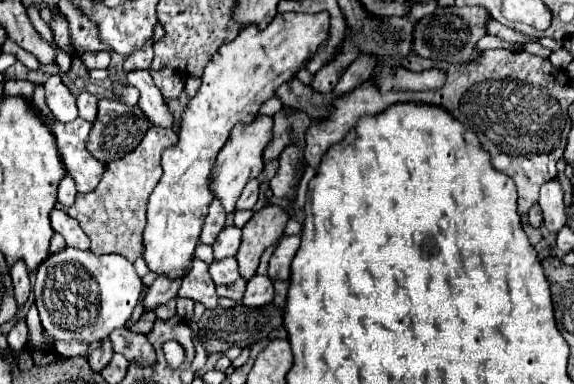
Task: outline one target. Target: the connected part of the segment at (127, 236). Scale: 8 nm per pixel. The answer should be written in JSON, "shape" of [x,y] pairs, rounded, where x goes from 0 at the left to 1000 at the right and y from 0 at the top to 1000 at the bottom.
{"shape":[[[263,328],[228,401],[186,427],[183,453],[162,500],[134,505],[134,521],[117,557],[131,568],[155,615],[162,661],[207,661],[225,682],[235,682],[246,667],[256,516],[280,464],[280,396],[301,375],[308,375],[308,344],[301,333]]]}

